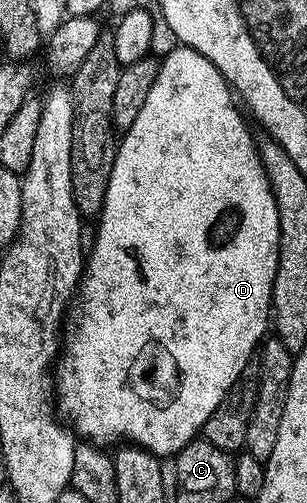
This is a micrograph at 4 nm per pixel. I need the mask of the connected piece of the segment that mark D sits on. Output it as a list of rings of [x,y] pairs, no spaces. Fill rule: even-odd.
[[[177,44],[162,57],[158,77],[154,79],[154,87],[150,87],[150,95],[146,95],[142,111],[138,111],[138,119],[134,119],[134,127],[127,129],[119,138],[112,159],[110,187],[106,187],[104,206],[95,222],[96,238],[92,245],[90,241],[90,252],[78,286],[80,310],[76,313],[76,326],[72,329],[72,338],[63,342],[54,366],[54,397],[58,402],[59,412],[63,420],[70,423],[71,428],[85,442],[101,447],[108,447],[111,441],[131,443],[161,459],[171,458],[185,449],[191,441],[197,440],[206,421],[225,404],[226,398],[237,388],[236,380],[243,375],[248,360],[251,357],[253,360],[258,346],[265,340],[264,332],[267,329],[269,332],[272,288],[280,250],[278,207],[274,203],[274,191],[270,191],[266,171],[260,162],[257,138],[252,138],[252,133],[248,130],[249,122],[246,117],[244,122],[243,116],[245,114],[238,108],[232,87],[220,74],[220,69],[214,67],[214,63],[206,59],[206,55],[198,55],[198,51]]]

